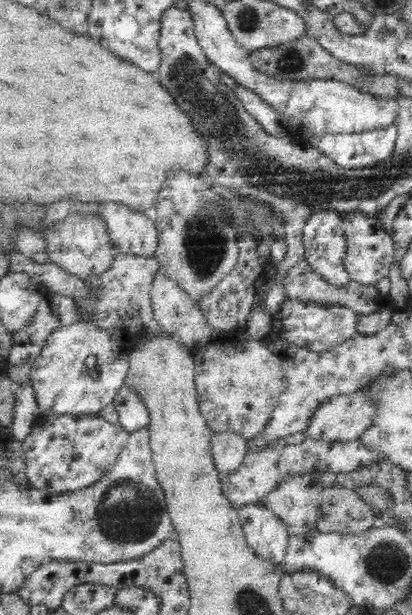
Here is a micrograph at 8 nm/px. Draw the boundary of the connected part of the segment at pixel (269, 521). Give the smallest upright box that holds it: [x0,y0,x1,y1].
[238,499,288,565]

